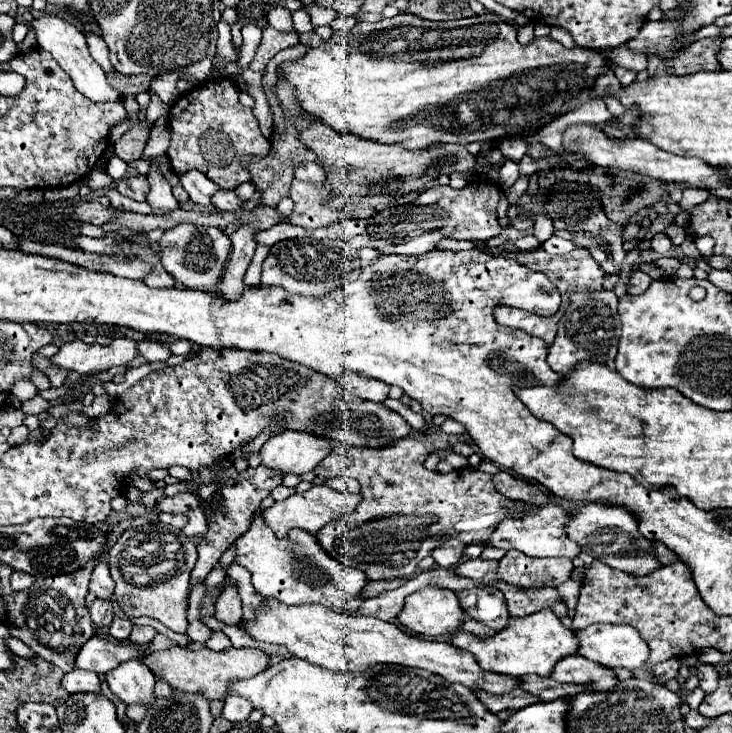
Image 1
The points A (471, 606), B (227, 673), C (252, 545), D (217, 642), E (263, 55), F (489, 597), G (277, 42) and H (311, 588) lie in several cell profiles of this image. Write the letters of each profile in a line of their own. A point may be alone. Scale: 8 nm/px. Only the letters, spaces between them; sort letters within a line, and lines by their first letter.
A F
B
C H
D
E G

